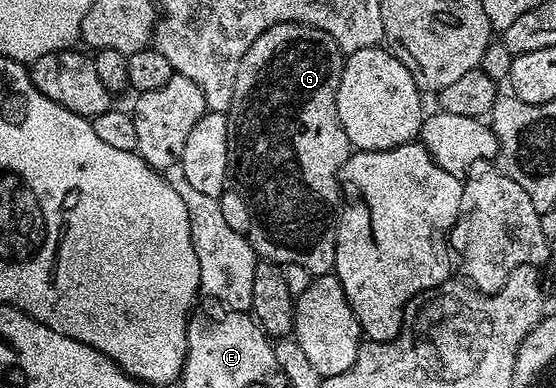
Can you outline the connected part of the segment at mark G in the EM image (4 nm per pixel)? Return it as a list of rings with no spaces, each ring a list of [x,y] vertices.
[[[282,22],[269,28],[241,56],[239,67],[235,73],[235,98],[231,102],[229,121],[227,124],[227,169],[233,172],[233,182],[240,194],[246,198],[251,209],[251,223],[245,235],[260,259],[276,263],[282,267],[289,264],[301,264],[313,276],[332,273],[335,269],[335,228],[337,215],[341,209],[341,191],[339,188],[339,170],[345,160],[353,152],[349,136],[345,136],[345,128],[337,120],[337,104],[335,93],[341,80],[341,72],[345,55],[339,45],[325,32],[312,26],[302,26],[300,22]]]

